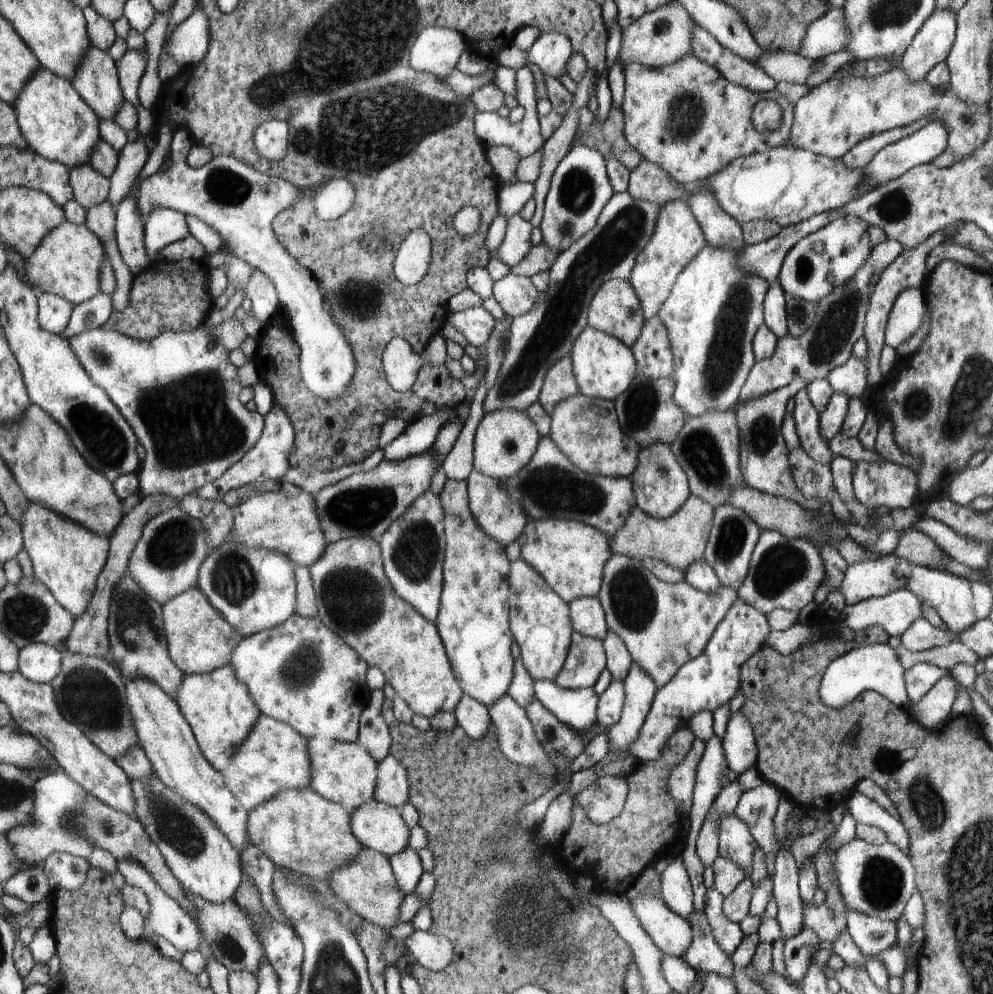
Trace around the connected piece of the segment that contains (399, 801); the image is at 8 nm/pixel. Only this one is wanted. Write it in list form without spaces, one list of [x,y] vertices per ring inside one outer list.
[[[386,756],[378,765],[374,799],[400,808],[409,803],[409,794],[410,784],[406,768],[394,756]]]

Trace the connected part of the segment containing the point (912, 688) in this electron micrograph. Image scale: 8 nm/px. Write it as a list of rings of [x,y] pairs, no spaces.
[[[917,663],[905,669],[904,684],[908,700],[912,704],[920,702],[942,680],[942,676],[950,676],[950,672],[927,663]]]

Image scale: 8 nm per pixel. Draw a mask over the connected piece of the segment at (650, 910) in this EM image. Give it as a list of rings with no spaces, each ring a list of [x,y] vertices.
[[[642,892],[630,903],[632,912],[654,945],[664,954],[682,958],[692,943],[692,928],[658,896]]]

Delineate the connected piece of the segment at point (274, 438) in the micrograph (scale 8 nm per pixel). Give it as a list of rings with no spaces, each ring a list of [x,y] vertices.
[[[274,404],[272,410],[264,416],[264,429],[258,443],[248,450],[240,461],[230,466],[220,478],[198,489],[195,493],[196,496],[202,500],[221,501],[222,495],[250,484],[260,484],[267,480],[282,482],[284,474],[291,468],[290,450],[292,450],[294,440],[296,440],[296,434],[294,434],[294,428],[292,428],[286,412],[278,404]]]

